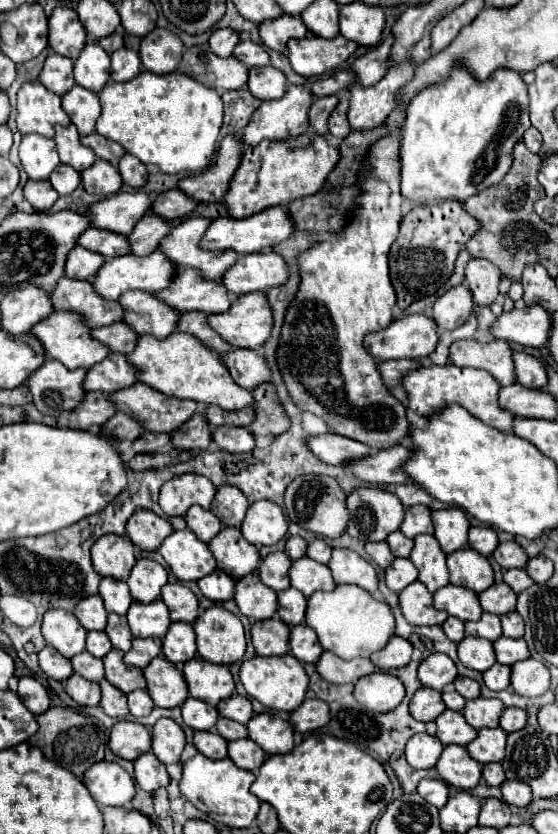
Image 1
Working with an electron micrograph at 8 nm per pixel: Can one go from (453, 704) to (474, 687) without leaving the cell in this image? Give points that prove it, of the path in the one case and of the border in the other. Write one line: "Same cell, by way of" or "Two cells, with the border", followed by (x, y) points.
Two cells, with the border (452, 686), (467, 701)

